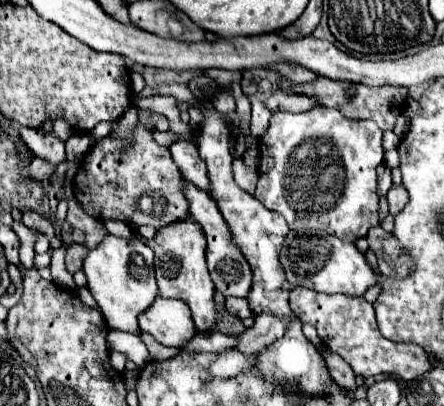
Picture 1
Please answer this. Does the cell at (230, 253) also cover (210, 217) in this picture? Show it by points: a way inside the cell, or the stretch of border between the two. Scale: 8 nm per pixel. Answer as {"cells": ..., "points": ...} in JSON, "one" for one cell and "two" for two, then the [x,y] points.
{"cells":"one","points":[[220,232]]}

